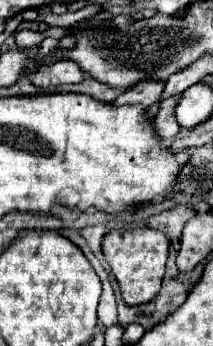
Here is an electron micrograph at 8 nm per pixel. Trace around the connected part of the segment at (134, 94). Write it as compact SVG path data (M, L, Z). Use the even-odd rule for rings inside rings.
M157 80L139 82L135 88L123 92L123 94L113 102L113 106L141 104L143 108L149 108L149 106L153 106L155 102L159 102L159 96L161 96L163 86L165 86L165 82L157 82Z

